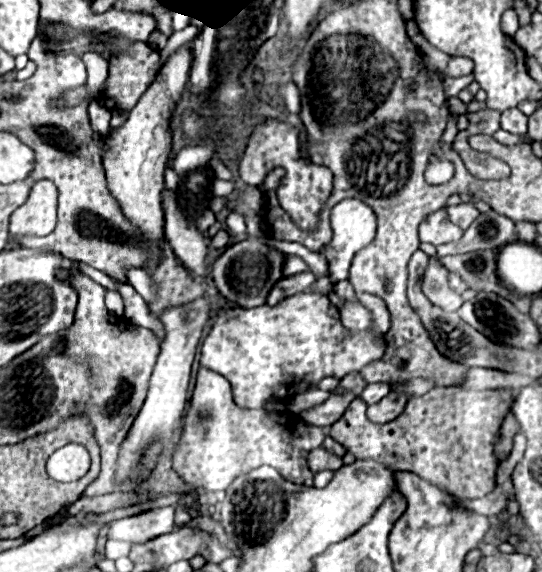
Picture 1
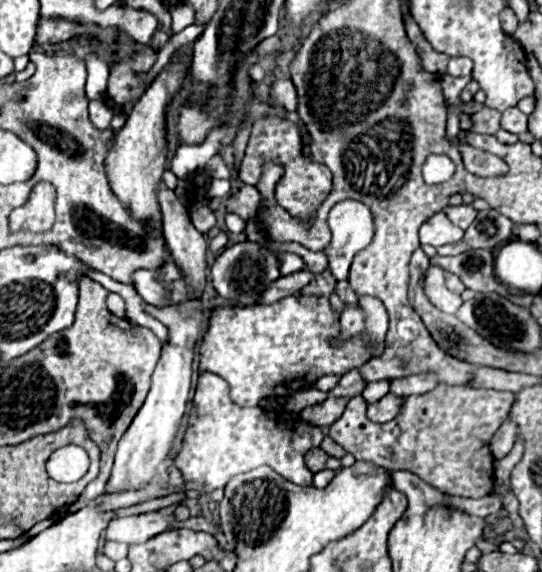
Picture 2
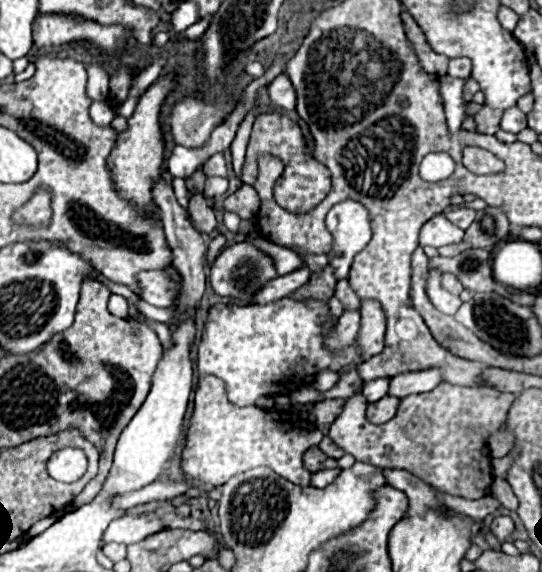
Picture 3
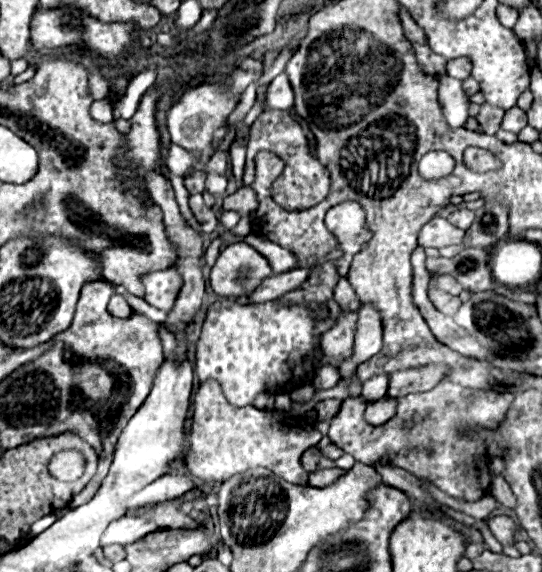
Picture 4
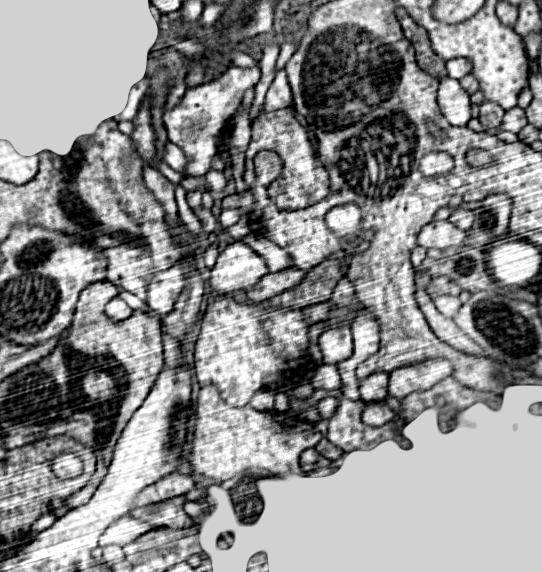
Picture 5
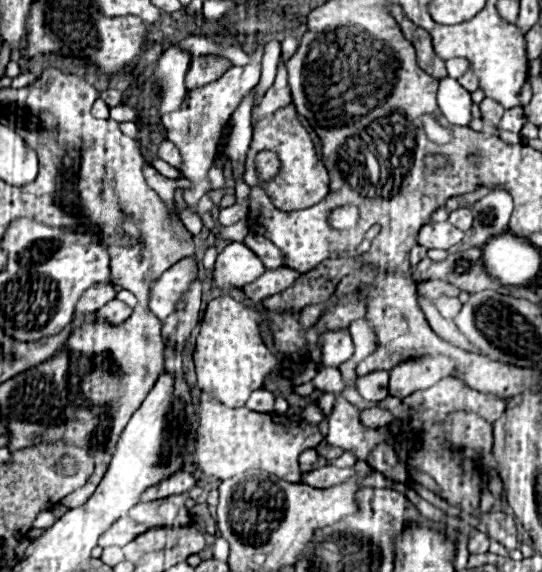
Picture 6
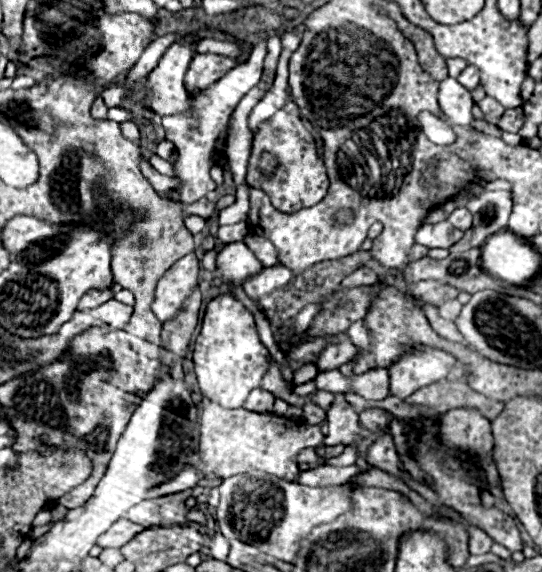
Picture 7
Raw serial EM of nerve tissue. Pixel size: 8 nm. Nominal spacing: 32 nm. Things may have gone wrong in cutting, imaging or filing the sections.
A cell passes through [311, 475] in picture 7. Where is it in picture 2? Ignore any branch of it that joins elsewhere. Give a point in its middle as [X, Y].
[320, 480]

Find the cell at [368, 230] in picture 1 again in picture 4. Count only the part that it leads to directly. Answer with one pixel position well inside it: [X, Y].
[347, 221]

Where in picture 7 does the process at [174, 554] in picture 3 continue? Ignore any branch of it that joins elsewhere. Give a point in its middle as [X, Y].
[155, 549]

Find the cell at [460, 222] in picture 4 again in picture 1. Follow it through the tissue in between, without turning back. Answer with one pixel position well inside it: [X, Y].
[465, 214]

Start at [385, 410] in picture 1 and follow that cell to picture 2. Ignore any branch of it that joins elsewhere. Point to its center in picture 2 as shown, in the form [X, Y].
[388, 408]

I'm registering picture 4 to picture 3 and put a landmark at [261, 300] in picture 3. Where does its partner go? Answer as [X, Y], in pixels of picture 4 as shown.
[261, 300]

